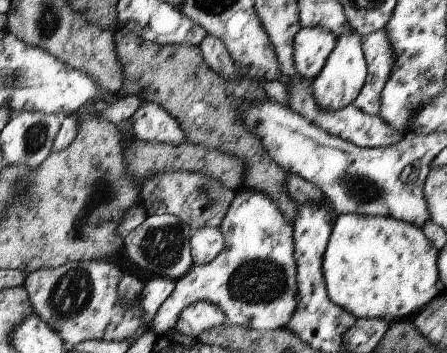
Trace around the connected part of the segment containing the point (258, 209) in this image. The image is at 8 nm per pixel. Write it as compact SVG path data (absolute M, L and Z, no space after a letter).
M242 187L221 222L220 231L225 239L225 248L208 264L193 264L190 272L175 281L175 289L168 300L158 309L151 327L157 335L176 329L187 306L201 300L218 304L225 313L226 324L251 328L257 331L275 331L287 328L298 311L298 267L295 255L293 225L283 214L272 197L265 192Z

